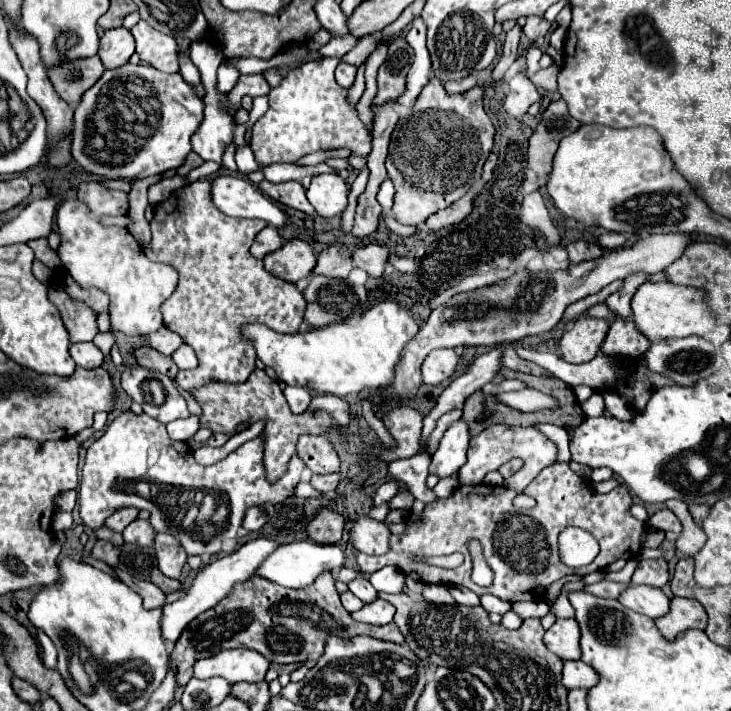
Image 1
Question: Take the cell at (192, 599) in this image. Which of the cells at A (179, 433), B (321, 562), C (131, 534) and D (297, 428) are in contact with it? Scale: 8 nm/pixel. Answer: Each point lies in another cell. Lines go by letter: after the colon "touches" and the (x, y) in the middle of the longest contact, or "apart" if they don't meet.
A: apart
B: touches (266, 559)
C: apart
D: apart

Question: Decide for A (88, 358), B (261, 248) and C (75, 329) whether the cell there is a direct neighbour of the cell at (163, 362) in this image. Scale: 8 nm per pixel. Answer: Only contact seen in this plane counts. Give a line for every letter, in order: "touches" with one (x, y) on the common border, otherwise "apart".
A: apart
B: apart
C: apart

